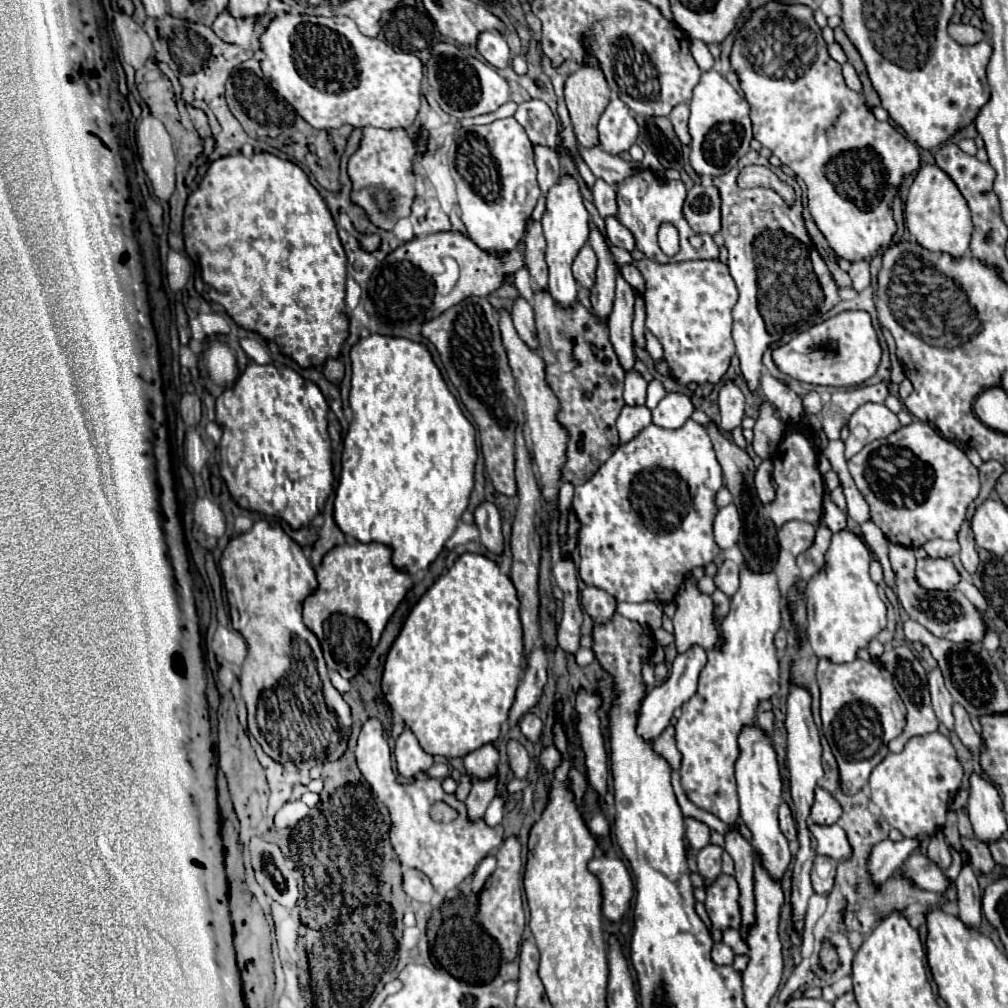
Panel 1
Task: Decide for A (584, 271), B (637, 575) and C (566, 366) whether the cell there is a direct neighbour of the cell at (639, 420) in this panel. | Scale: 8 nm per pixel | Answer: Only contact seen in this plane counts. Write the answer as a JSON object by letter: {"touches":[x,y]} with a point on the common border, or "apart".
{"A":"apart","B":{"touches":[637,433]},"C":{"touches":[616,426]}}

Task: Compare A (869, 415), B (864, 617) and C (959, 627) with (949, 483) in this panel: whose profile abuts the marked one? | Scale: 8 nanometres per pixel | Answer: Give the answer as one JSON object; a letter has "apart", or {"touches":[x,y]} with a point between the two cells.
{"A":{"touches":[874,440]},"B":"apart","C":{"touches":[902,545]}}

